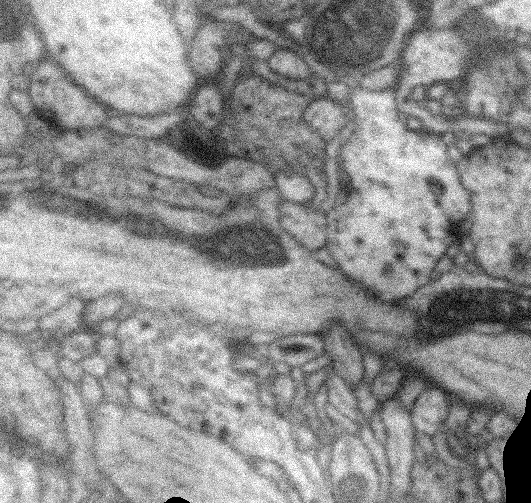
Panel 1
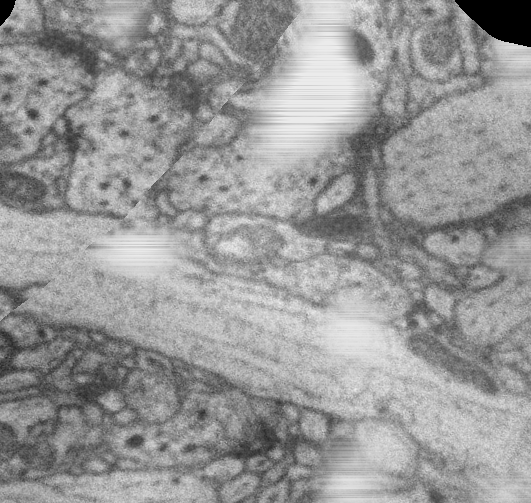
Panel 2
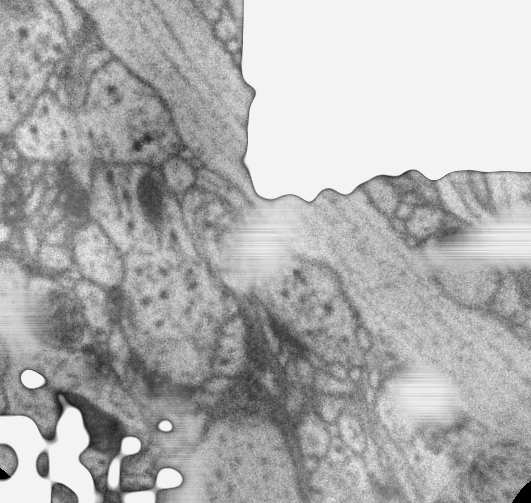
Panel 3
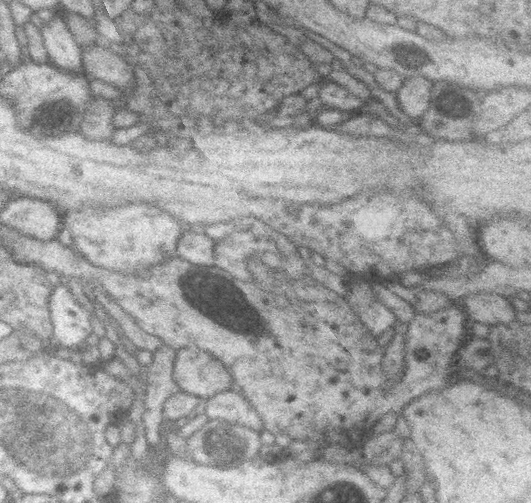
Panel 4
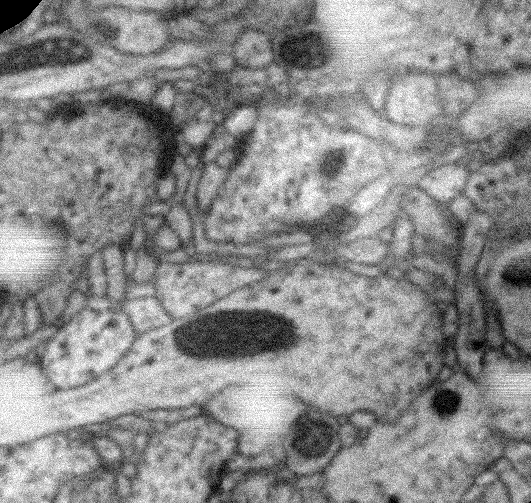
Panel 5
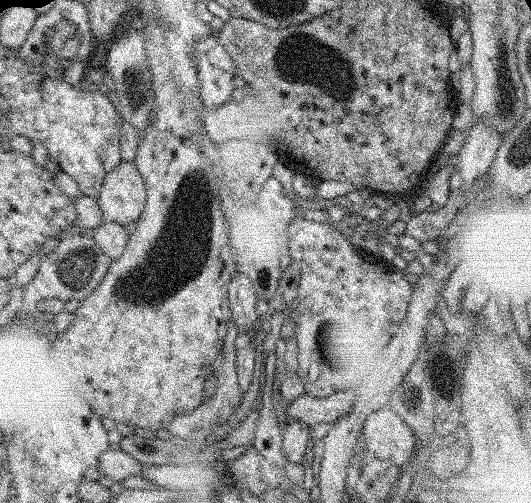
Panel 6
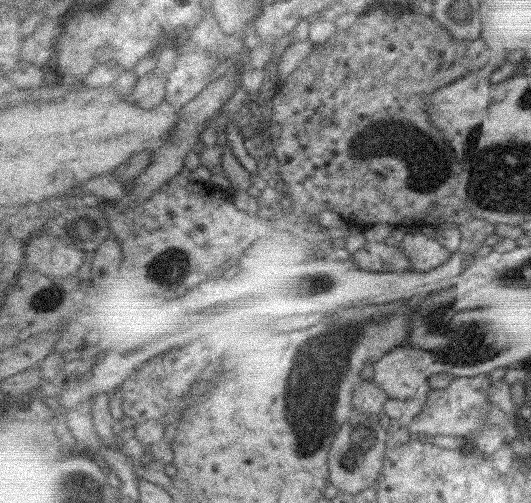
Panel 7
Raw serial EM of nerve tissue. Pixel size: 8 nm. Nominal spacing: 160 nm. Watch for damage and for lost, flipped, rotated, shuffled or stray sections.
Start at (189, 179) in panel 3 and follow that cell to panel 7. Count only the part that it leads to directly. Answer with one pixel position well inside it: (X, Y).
(426, 253)

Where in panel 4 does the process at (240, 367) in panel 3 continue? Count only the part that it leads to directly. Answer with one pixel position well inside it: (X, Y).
(378, 318)

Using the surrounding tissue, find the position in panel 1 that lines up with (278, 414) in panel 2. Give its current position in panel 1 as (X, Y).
(131, 328)

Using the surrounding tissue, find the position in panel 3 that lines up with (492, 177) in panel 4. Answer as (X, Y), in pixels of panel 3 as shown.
(436, 329)

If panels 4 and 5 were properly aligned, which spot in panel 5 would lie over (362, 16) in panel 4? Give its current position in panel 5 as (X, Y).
(166, 36)

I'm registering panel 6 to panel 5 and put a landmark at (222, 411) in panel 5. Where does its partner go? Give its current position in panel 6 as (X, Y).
(117, 187)

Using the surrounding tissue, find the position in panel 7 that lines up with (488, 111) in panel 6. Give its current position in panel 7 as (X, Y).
(293, 18)

